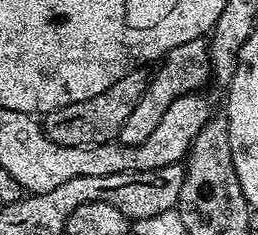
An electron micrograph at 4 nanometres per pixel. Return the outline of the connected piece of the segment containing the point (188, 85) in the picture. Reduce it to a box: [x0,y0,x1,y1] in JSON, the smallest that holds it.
[118,39,212,144]

